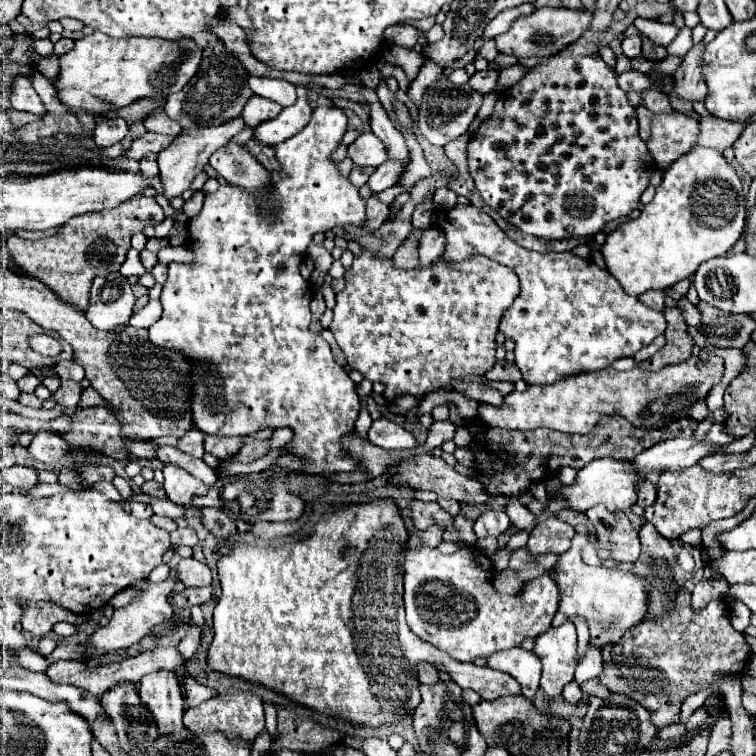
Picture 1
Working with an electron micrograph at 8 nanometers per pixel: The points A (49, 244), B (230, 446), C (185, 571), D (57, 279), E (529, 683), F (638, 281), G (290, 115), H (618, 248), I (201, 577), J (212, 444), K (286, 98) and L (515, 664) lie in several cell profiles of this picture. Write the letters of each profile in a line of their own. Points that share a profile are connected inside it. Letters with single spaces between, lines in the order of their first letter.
A D
B J
C I
E L
F H
G
K

